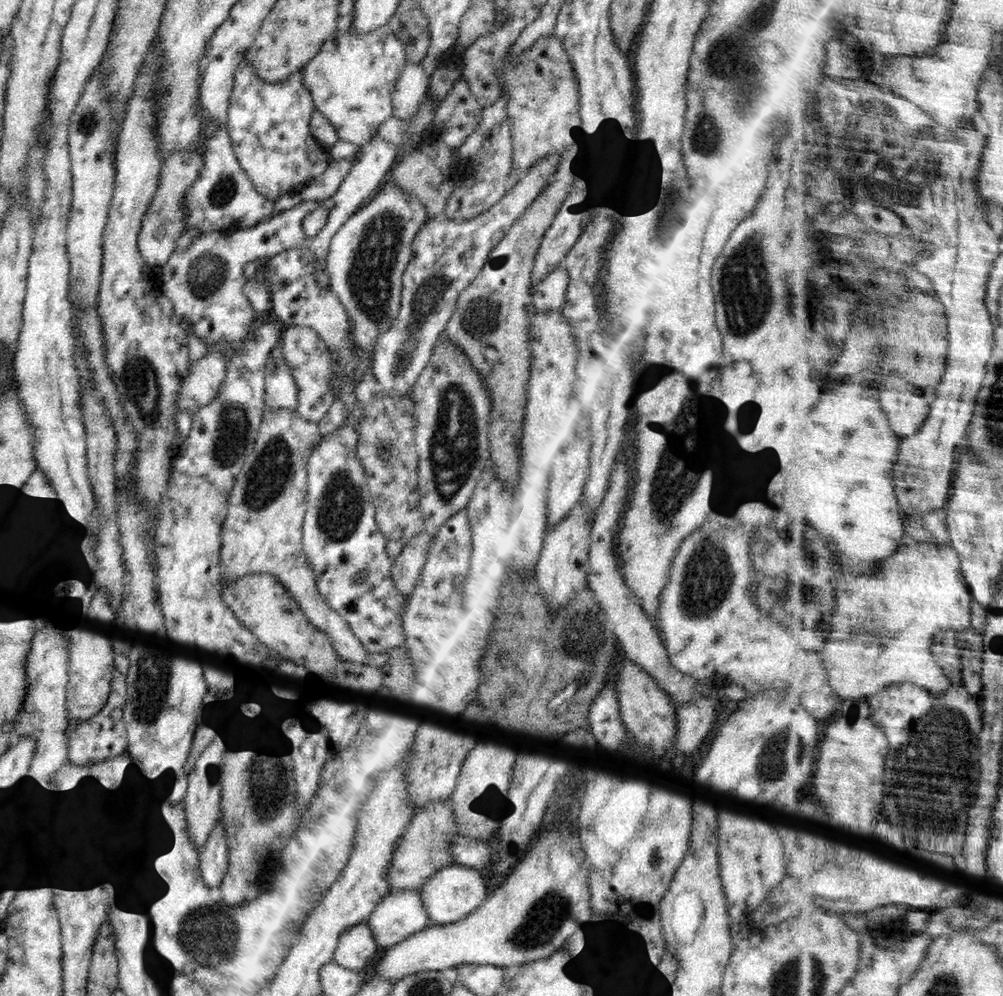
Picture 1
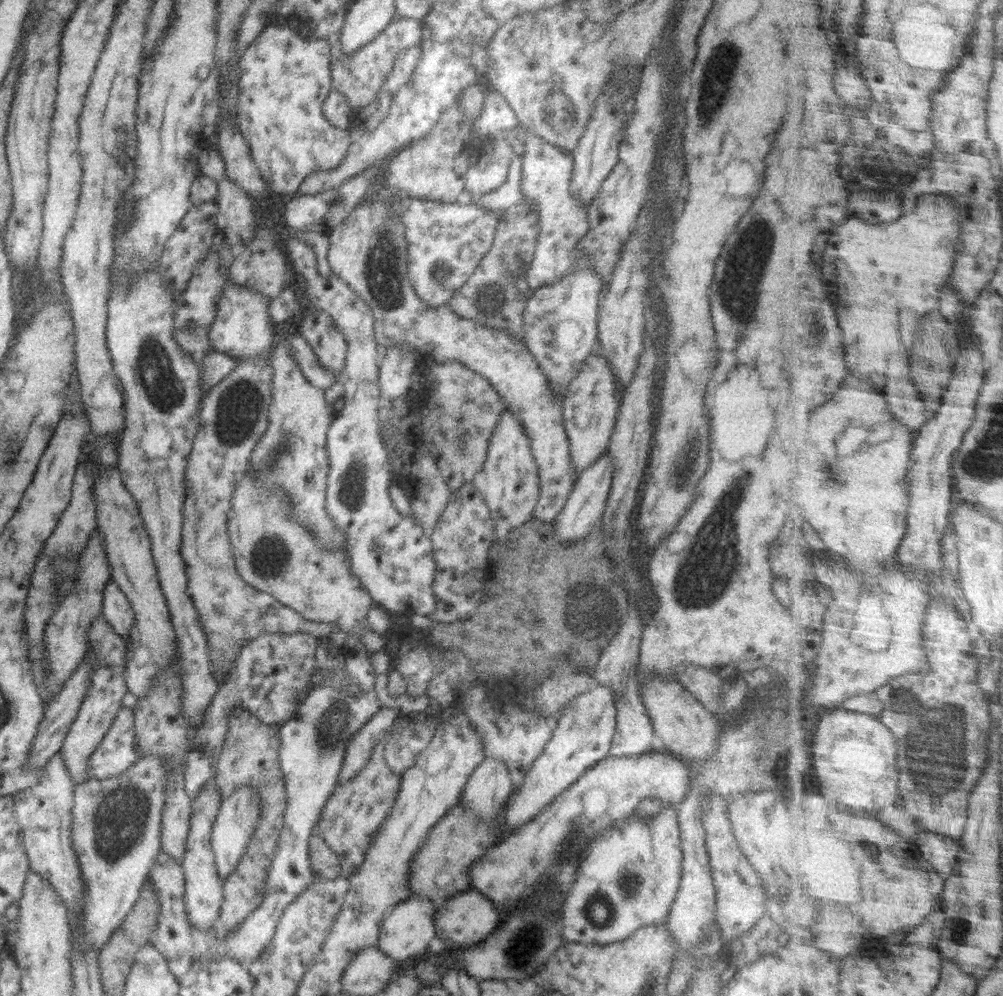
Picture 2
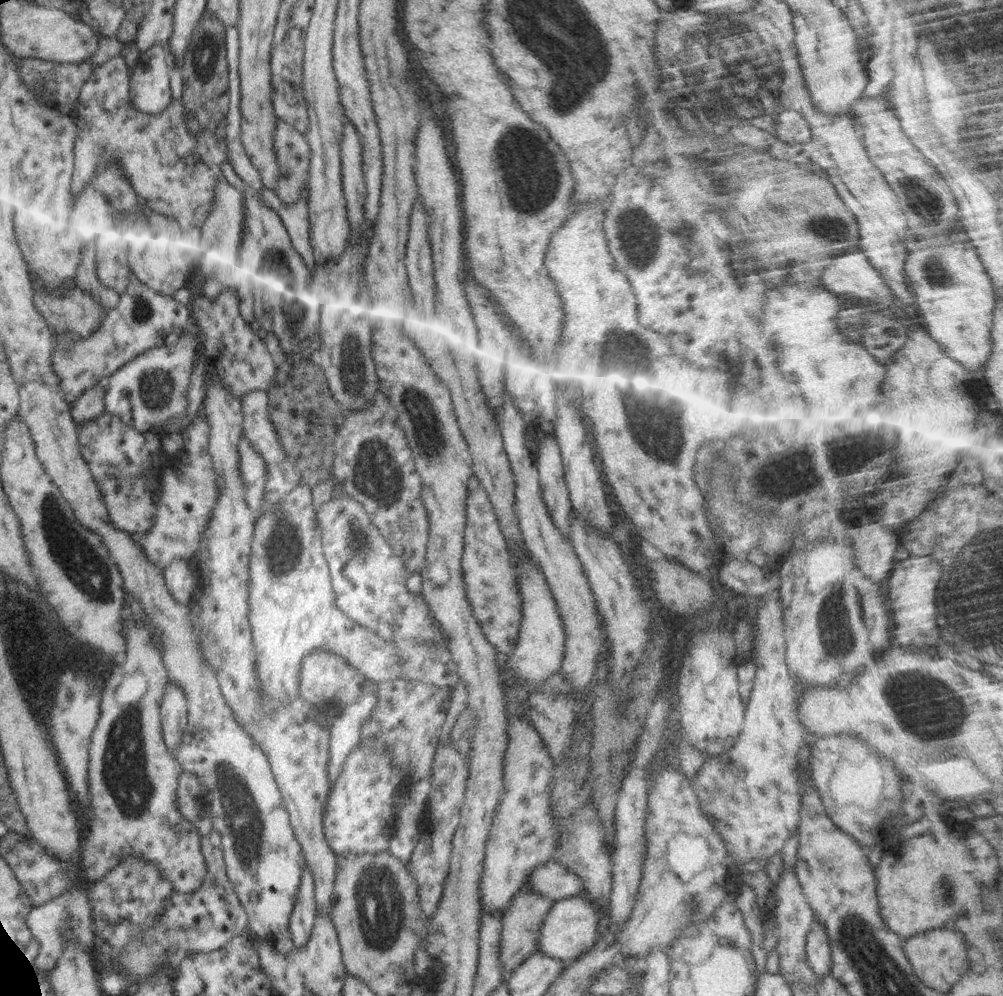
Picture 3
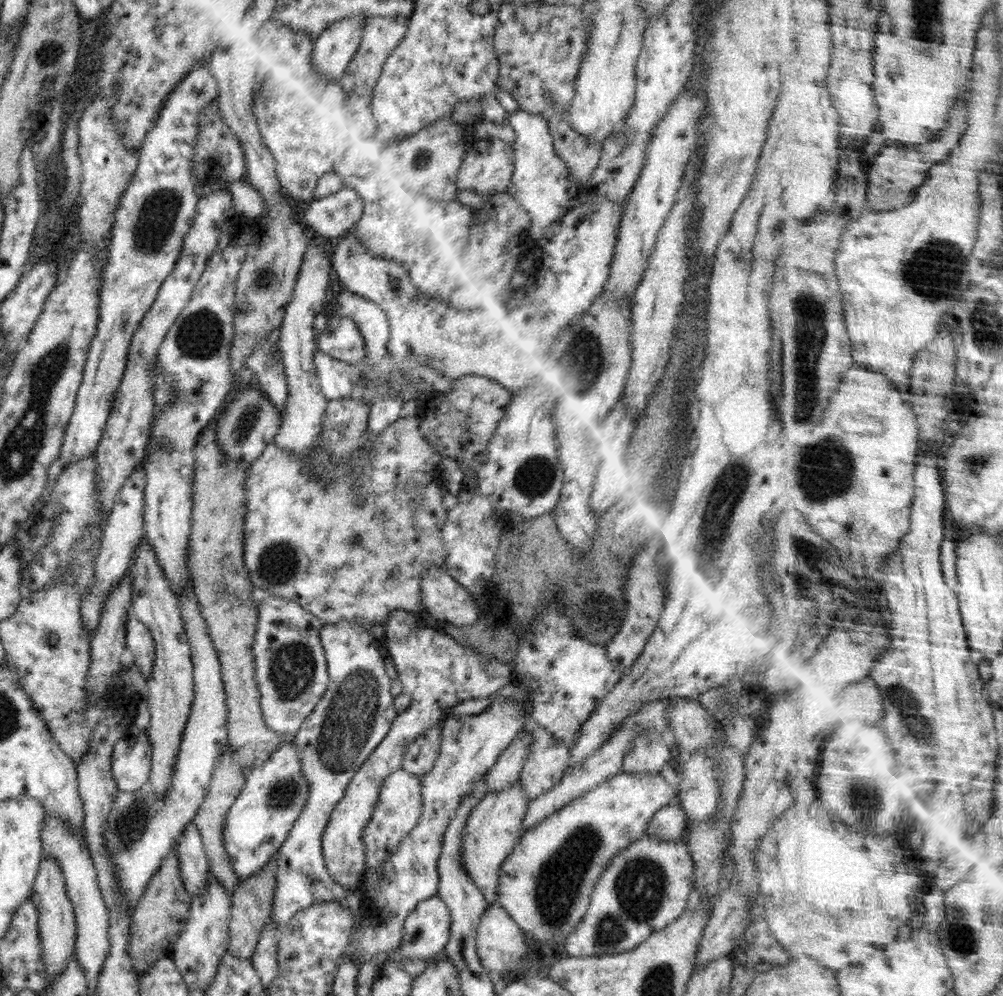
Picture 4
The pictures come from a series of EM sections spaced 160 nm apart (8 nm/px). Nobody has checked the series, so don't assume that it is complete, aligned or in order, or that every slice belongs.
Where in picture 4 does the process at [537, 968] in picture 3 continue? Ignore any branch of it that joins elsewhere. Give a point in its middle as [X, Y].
[427, 931]

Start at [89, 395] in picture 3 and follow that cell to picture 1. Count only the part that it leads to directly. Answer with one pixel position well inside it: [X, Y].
[164, 221]

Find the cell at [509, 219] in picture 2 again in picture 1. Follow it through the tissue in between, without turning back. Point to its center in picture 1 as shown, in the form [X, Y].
[496, 309]

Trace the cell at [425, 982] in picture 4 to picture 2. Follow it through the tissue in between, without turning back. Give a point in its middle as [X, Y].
[399, 993]

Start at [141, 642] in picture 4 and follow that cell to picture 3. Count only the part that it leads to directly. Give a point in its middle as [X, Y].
[174, 709]

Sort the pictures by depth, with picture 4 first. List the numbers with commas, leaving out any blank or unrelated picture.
4, 2, 1, 3

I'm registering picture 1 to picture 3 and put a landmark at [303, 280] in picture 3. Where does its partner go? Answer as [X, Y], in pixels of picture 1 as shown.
[416, 244]

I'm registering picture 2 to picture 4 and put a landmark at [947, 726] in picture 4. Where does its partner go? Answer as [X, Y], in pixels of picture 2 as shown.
[953, 733]

